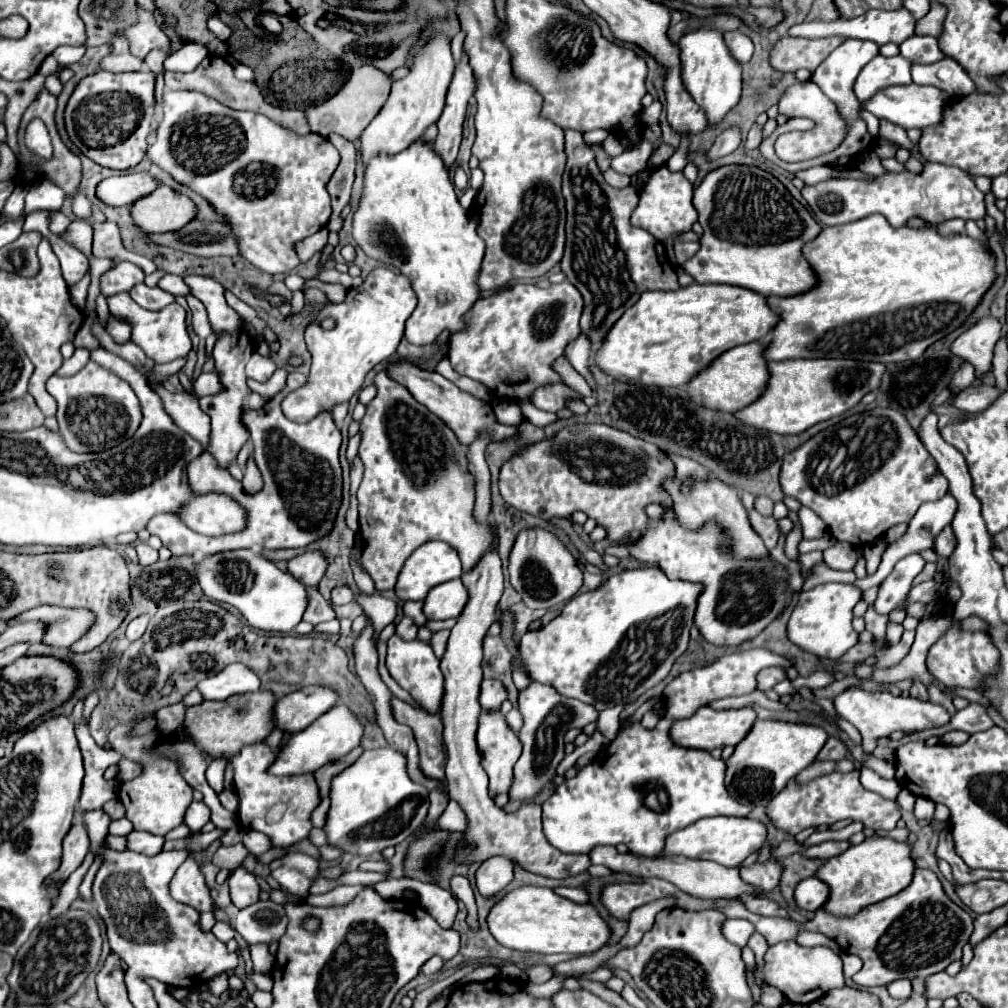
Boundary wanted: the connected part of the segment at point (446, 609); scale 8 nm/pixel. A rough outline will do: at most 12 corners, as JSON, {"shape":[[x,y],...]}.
{"shape":[[461,578],[425,600],[429,620],[457,618],[469,600]]}

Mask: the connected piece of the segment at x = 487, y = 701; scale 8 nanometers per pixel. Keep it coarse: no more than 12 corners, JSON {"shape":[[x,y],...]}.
{"shape":[[481,682],[479,702],[487,712],[507,698],[501,682]]}

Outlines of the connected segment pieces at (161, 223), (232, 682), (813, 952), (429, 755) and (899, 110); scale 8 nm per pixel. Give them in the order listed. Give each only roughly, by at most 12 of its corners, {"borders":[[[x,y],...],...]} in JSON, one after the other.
{"borders":[[[161,184],[135,202],[135,224],[151,234],[177,232],[197,216],[189,196]],[[241,662],[197,684],[205,700],[259,690],[259,676]],[[779,942],[755,970],[759,986],[817,1002],[845,984],[827,946]],[[391,696],[399,724],[419,746],[423,776],[445,782],[443,724],[439,714]],[[885,86],[863,110],[905,130],[937,124],[949,94]]]}

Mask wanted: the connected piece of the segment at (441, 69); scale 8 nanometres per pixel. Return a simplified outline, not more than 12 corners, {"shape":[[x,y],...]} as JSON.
{"shape":[[431,40],[361,134],[361,160],[397,154],[435,124],[455,62]]}

